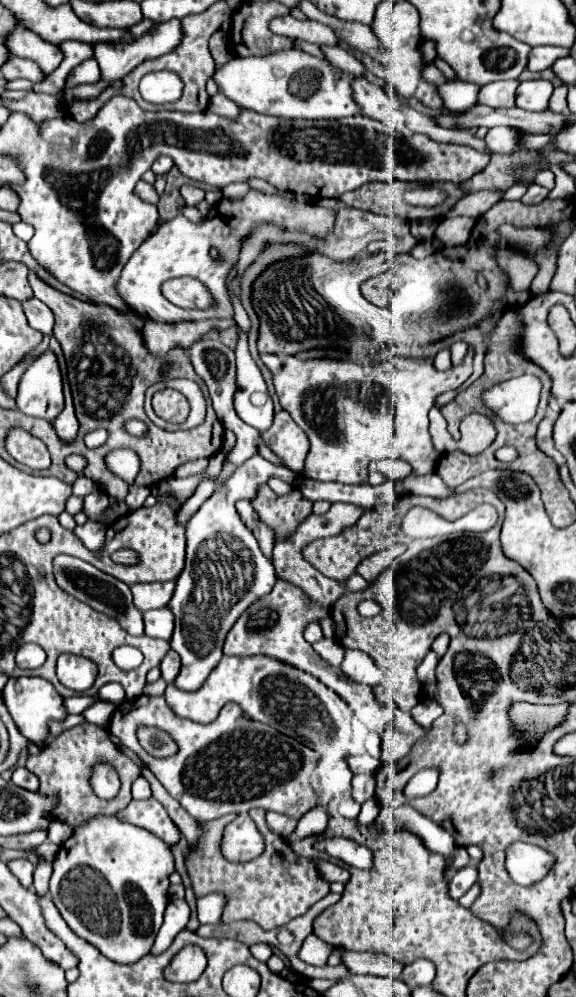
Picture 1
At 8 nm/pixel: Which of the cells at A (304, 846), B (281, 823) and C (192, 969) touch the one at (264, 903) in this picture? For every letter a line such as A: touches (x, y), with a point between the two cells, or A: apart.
A: touches (298, 853)
B: touches (272, 829)
C: apart

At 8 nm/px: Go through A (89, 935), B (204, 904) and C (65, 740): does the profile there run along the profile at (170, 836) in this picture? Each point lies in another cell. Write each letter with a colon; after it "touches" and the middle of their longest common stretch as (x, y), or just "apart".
A: touches (143, 829)
B: apart
C: touches (125, 808)

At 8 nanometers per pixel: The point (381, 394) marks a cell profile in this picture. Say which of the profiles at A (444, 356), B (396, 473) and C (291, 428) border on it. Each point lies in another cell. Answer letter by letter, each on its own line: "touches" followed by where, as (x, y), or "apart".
A: touches (439, 369)
B: touches (398, 458)
C: touches (301, 429)

